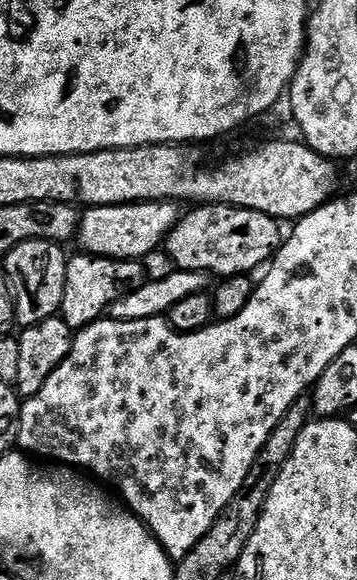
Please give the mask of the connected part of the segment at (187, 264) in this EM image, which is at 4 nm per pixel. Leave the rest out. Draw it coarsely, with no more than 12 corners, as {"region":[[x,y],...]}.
{"region":[[201,206],[165,242],[181,272],[262,269],[285,239],[265,213]]}

